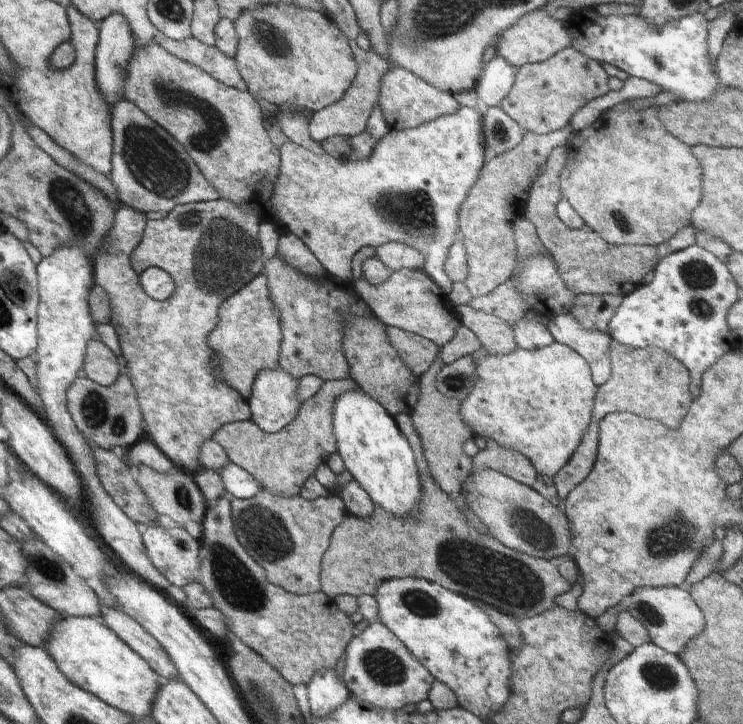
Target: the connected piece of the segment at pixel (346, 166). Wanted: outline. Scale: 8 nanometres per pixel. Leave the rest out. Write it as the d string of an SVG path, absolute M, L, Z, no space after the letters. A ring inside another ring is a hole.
M460 108L452 114L440 115L420 126L396 130L376 141L371 156L363 159L335 159L320 155L288 141L281 152L280 172L270 204L282 229L295 234L323 264L327 274L351 279L351 260L362 247L376 248L386 243L402 243L425 256L422 270L448 295L451 280L444 270L448 249L459 240L459 212L480 169L489 157L483 135L481 108Z

